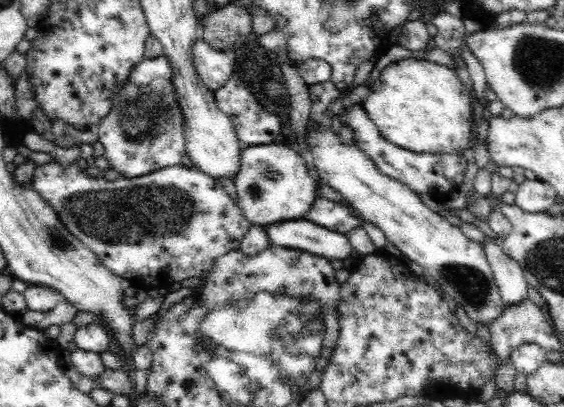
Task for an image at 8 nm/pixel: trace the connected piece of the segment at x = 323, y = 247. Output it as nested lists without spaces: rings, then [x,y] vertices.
[[[305,219],[276,221],[262,228],[270,246],[307,251],[328,260],[342,261],[353,251],[345,234],[323,229]]]

